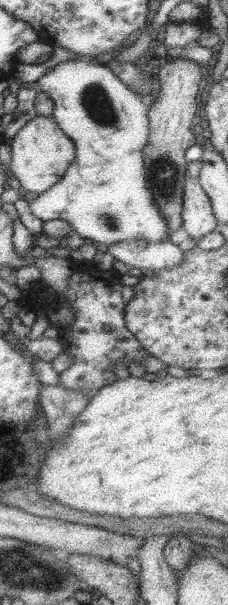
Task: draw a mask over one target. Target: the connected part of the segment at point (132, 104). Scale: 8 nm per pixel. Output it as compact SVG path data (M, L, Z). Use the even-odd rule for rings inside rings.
M81 57L61 62L37 81L23 83L21 86L34 89L36 93L45 92L53 100L51 116L74 145L73 163L56 184L29 200L30 212L42 222L61 220L68 223L79 237L92 244L105 243L109 246L137 238L148 243L167 241L168 223L151 197L143 169L142 149L149 135L149 124L147 105L142 99L127 88L109 68Z

